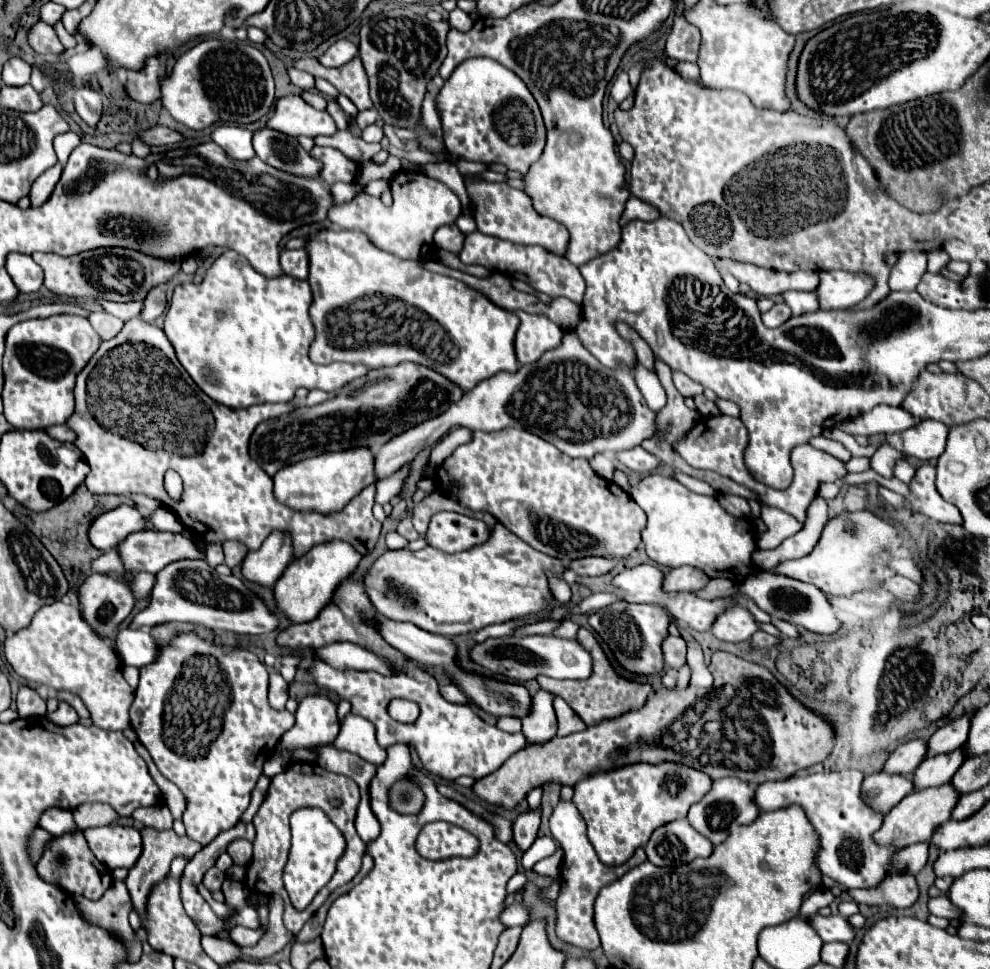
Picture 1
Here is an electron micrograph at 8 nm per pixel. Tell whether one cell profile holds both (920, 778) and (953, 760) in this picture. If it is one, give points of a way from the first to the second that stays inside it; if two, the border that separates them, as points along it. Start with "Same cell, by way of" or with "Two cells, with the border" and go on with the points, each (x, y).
Same cell, by way of (951, 766)

